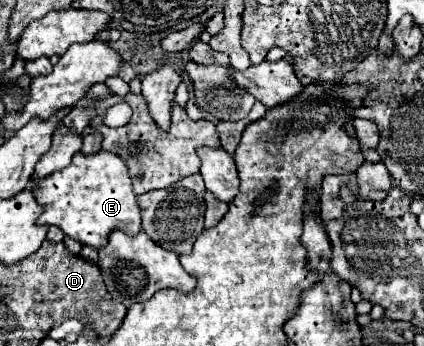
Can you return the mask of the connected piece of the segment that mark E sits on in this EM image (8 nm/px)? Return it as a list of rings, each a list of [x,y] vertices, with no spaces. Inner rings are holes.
[[[100,150],[90,156],[78,152],[70,166],[44,178],[32,192],[36,202],[44,208],[38,222],[58,226],[66,236],[82,246],[92,246],[96,250],[104,248],[112,230],[122,230],[128,236],[140,232],[140,206],[132,190],[128,168],[112,152]]]

